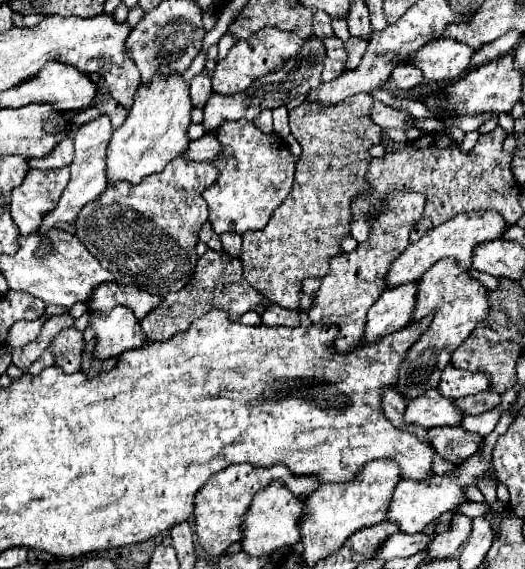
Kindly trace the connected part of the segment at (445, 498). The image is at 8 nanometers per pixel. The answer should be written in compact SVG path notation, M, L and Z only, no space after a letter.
M497 431L489 433L487 441L483 443L483 451L467 457L467 461L457 465L453 473L433 475L431 481L407 481L407 479L399 481L399 485L395 487L395 493L393 493L393 501L391 501L387 519L399 523L403 533L419 533L419 531L425 531L425 527L429 523L433 523L439 515L443 515L447 511L453 511L461 503L469 501L467 495L465 495L465 489L469 485L475 485L479 477L495 477L495 469L493 469L493 463L491 463L491 453L493 453L497 437L499 437Z

